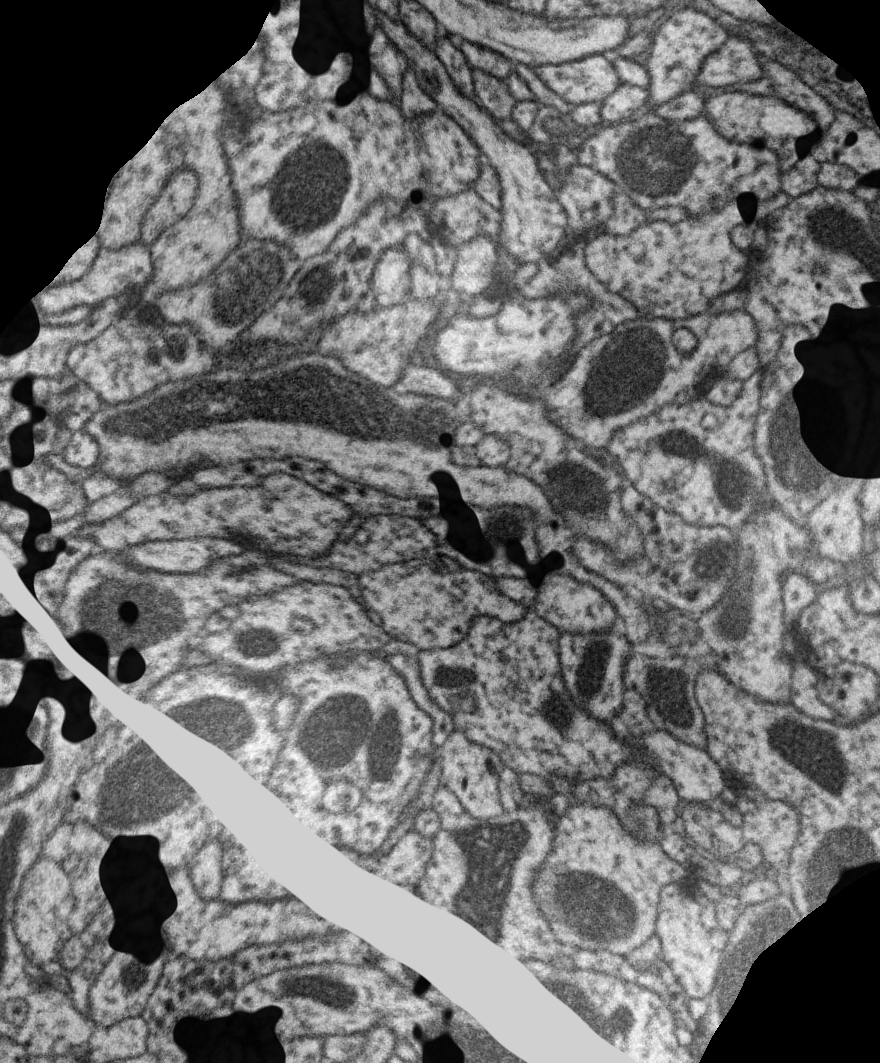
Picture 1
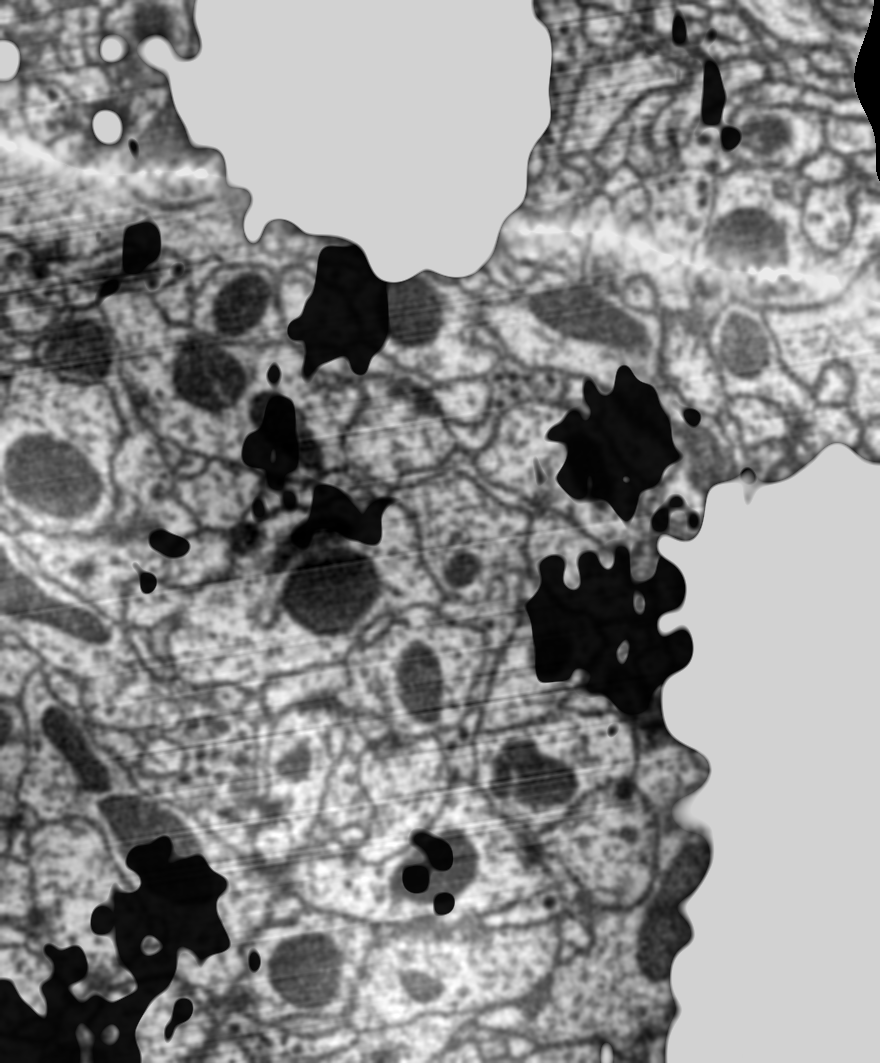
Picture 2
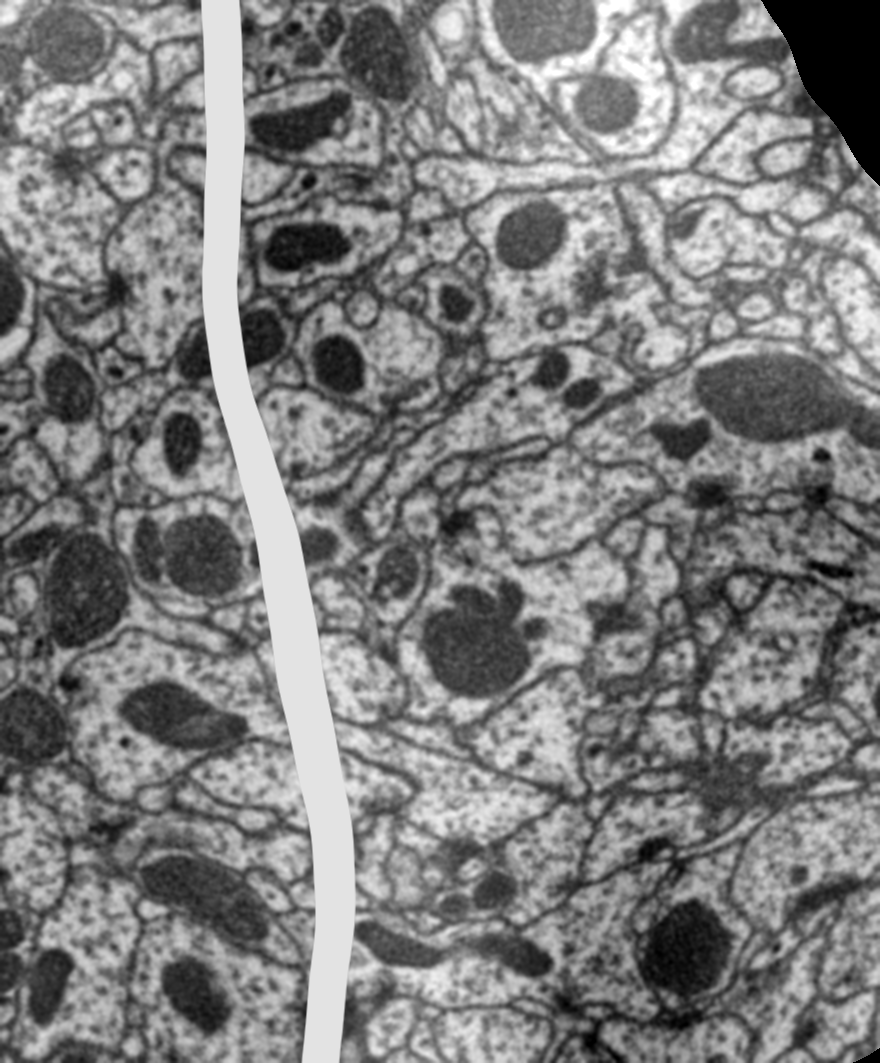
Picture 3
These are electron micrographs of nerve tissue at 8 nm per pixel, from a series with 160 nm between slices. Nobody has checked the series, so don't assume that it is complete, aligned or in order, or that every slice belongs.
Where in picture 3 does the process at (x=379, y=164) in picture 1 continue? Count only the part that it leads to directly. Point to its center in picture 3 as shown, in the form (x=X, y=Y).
(x=624, y=105)

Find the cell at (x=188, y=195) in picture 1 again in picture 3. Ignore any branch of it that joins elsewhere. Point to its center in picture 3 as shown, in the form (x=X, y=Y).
(x=733, y=155)

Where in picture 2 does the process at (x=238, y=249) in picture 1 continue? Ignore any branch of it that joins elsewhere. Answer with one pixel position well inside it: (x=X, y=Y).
(x=748, y=358)

